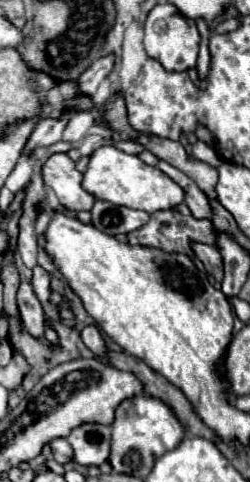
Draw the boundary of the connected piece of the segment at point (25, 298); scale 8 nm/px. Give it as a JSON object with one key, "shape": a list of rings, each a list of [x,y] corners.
{"shape":[[[20,283],[18,295],[16,295],[16,305],[18,305],[18,317],[26,323],[26,329],[34,335],[40,337],[44,333],[44,309],[32,291],[30,283]]]}

